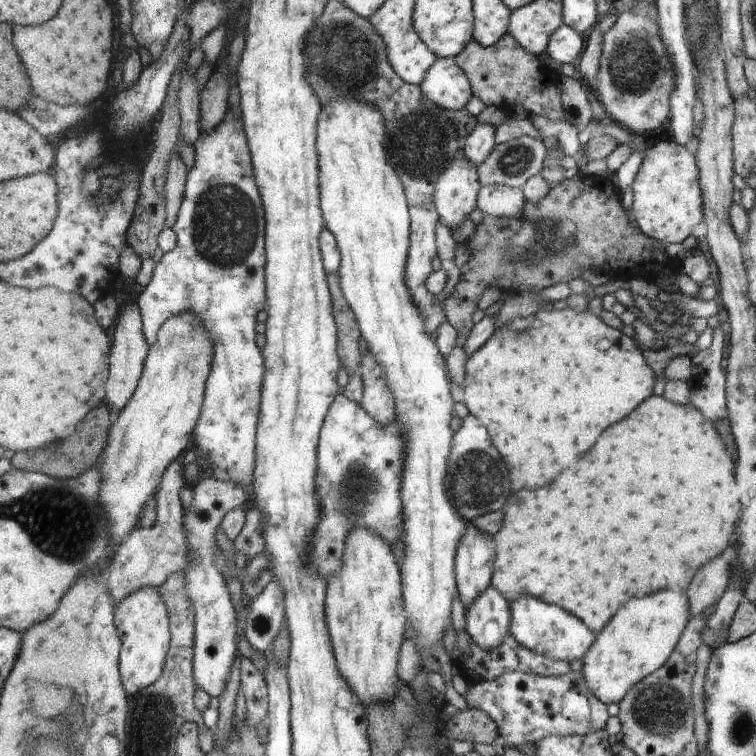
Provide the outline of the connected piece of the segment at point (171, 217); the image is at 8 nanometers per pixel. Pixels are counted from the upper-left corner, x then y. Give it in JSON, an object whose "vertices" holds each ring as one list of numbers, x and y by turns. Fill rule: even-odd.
{"vertices":[[178,153,170,156,168,174,165,182,166,218,165,228,172,228,176,222,183,199,187,170]]}

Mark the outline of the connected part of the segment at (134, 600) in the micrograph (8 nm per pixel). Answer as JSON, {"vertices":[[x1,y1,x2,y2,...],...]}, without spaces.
{"vertices":[[140,588,128,594,116,609,116,622,124,634,124,658,119,658,119,670,124,670,124,688,130,696,152,686,164,672,166,652,171,643,167,606,158,588]]}

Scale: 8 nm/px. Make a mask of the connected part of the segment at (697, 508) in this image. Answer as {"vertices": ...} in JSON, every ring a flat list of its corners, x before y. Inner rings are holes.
{"vertices":[[656,395,656,398,648,397,648,402,644,402,644,406,640,406,640,410,632,414,632,418,612,426,612,430,608,430,608,434,604,434,604,438,596,442,596,450,588,450,588,454,584,454,584,460,582,458,578,460,578,466,568,468,560,478,556,478,556,482,548,486,542,486,536,490,520,490,514,494,514,498,508,500,508,506,504,510,504,526,492,536,497,556,491,584,503,593,509,602,526,594,559,606,570,614,576,614,578,618,584,618,583,623,591,627,597,635,602,632,608,620,614,616,614,612,628,598,650,596,660,590,686,592,696,572,706,562,714,560,719,555,722,556,729,548,730,534,736,530,738,518,740,518,740,502,738,502,738,490,734,480,734,462,714,425,692,404,680,406,665,399,663,395]]}

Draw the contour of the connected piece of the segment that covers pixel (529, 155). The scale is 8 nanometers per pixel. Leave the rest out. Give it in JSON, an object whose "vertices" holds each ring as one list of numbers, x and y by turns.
{"vertices":[[525,135,497,144,477,167,482,186,520,188,529,178,538,175,548,154,542,141]]}

